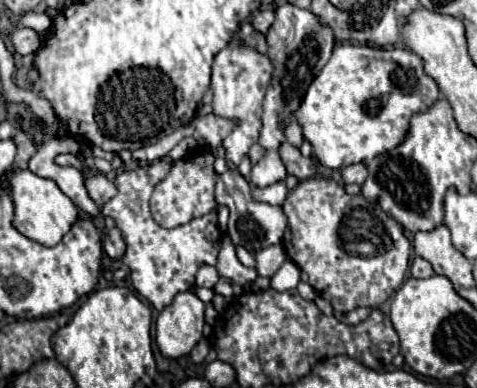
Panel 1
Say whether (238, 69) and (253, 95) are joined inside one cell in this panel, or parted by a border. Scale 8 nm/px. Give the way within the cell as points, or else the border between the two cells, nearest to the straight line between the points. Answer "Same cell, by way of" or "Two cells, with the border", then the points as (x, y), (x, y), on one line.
Same cell, by way of (229, 81), (237, 93)

